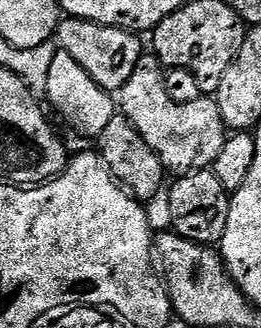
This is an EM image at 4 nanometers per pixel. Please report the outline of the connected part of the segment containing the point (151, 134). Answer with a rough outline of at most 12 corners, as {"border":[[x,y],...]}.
{"border":[[139,58],[122,116],[164,170],[214,166],[229,136],[207,95],[174,101]]}

